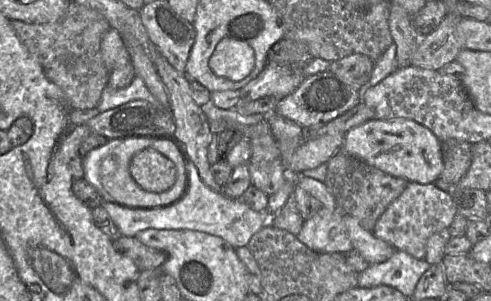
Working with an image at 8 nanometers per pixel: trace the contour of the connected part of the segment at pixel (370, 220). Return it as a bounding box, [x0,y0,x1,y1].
[324,149,407,232]

